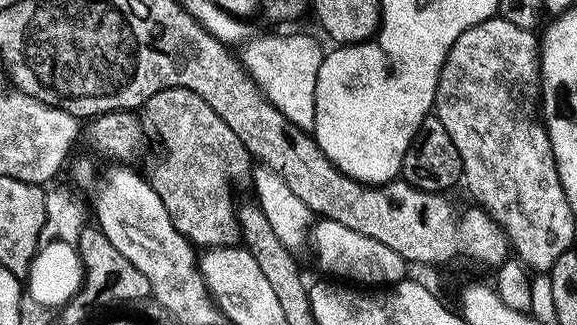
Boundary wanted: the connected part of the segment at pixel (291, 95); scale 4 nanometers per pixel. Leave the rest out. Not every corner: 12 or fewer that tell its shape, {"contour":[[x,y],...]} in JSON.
{"contour":[[255,39],[246,74],[295,127],[314,128],[325,51]]}

